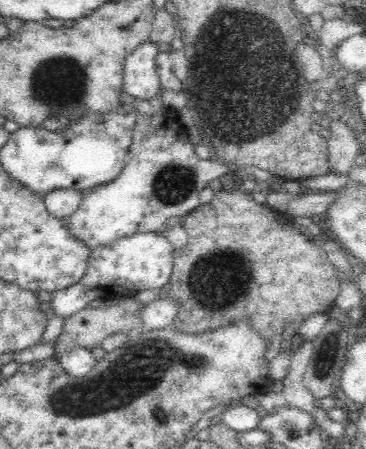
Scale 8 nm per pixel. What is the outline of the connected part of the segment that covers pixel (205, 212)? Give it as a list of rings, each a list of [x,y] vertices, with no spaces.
[[[216,185],[216,192],[214,193],[213,199],[207,204],[199,204],[196,209],[187,213],[183,226],[189,237],[187,244],[183,248],[175,251],[170,279],[168,279],[168,283],[162,287],[163,293],[158,297],[158,299],[176,298],[176,300],[178,300],[178,313],[176,313],[176,319],[174,319],[171,324],[174,330],[197,334],[206,330],[213,330],[214,328],[230,325],[232,322],[236,322],[238,318],[248,318],[250,323],[254,324],[254,328],[270,343],[270,338],[274,334],[289,330],[288,325],[290,323],[295,323],[296,329],[298,329],[301,322],[310,315],[320,312],[328,313],[334,306],[335,299],[341,289],[338,285],[339,279],[337,271],[328,260],[328,254],[322,250],[322,247],[314,243],[313,239],[308,239],[305,235],[302,235],[302,232],[292,227],[292,224],[287,221],[286,214],[270,208],[268,204],[256,202],[252,198],[251,189],[248,185],[232,192]]]

